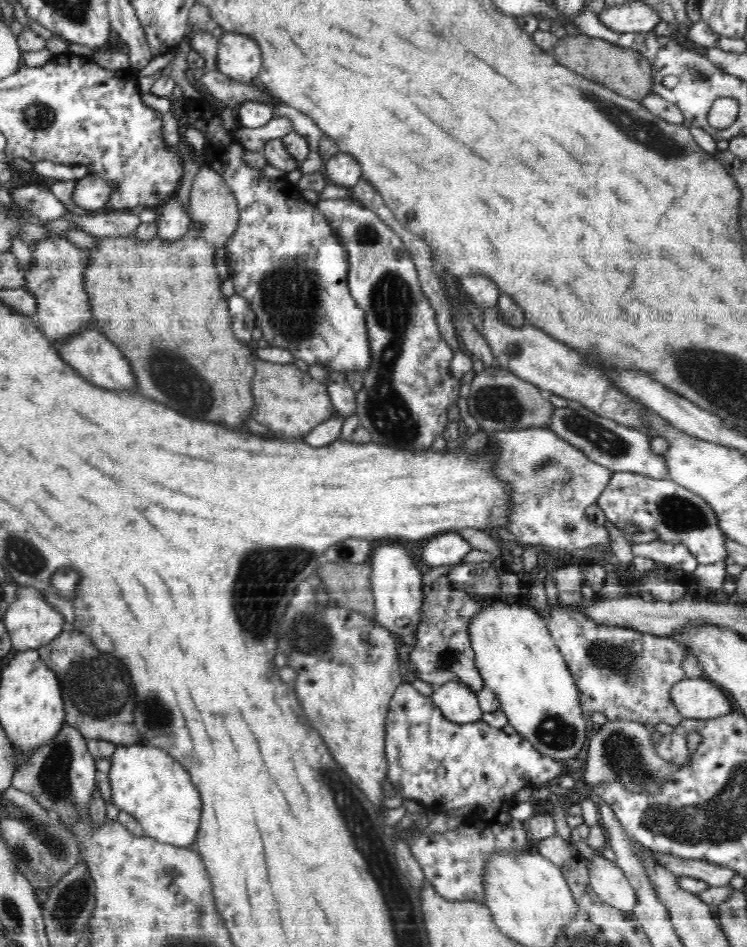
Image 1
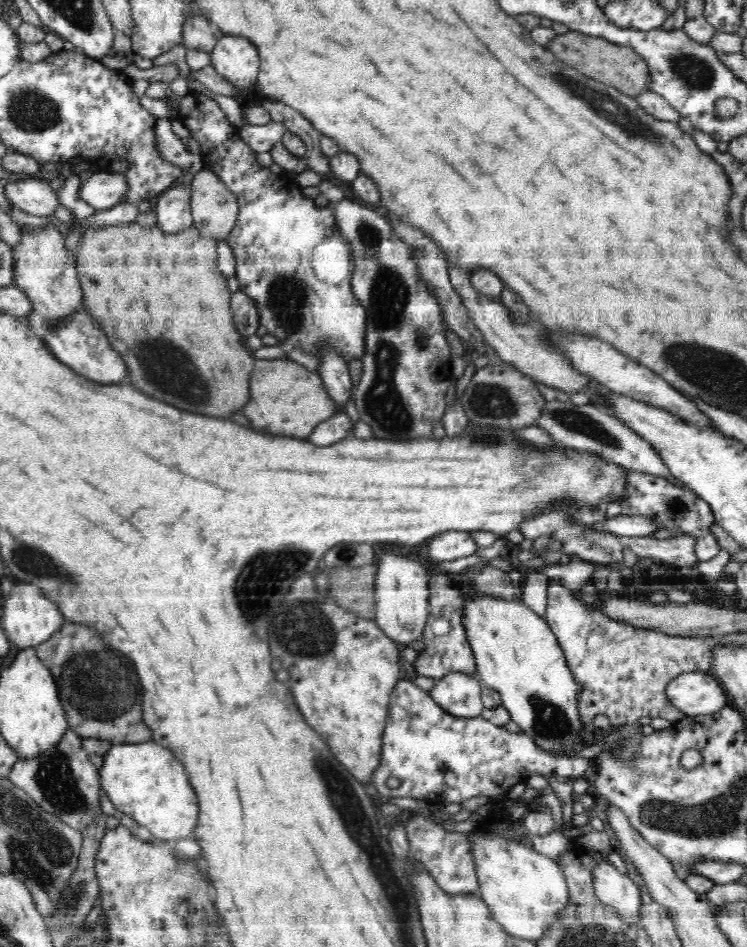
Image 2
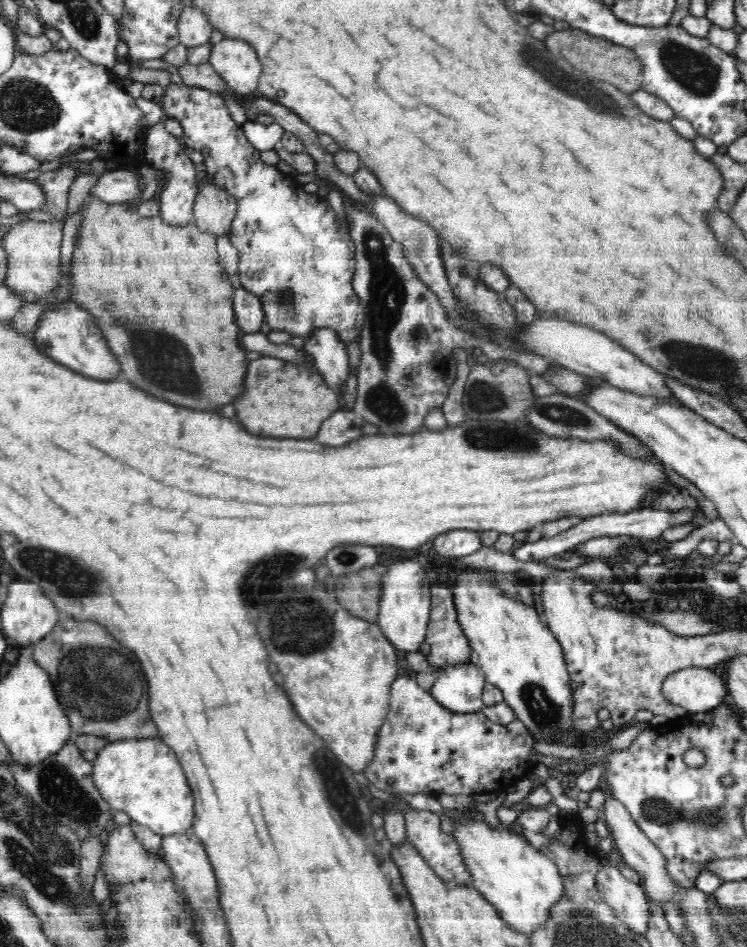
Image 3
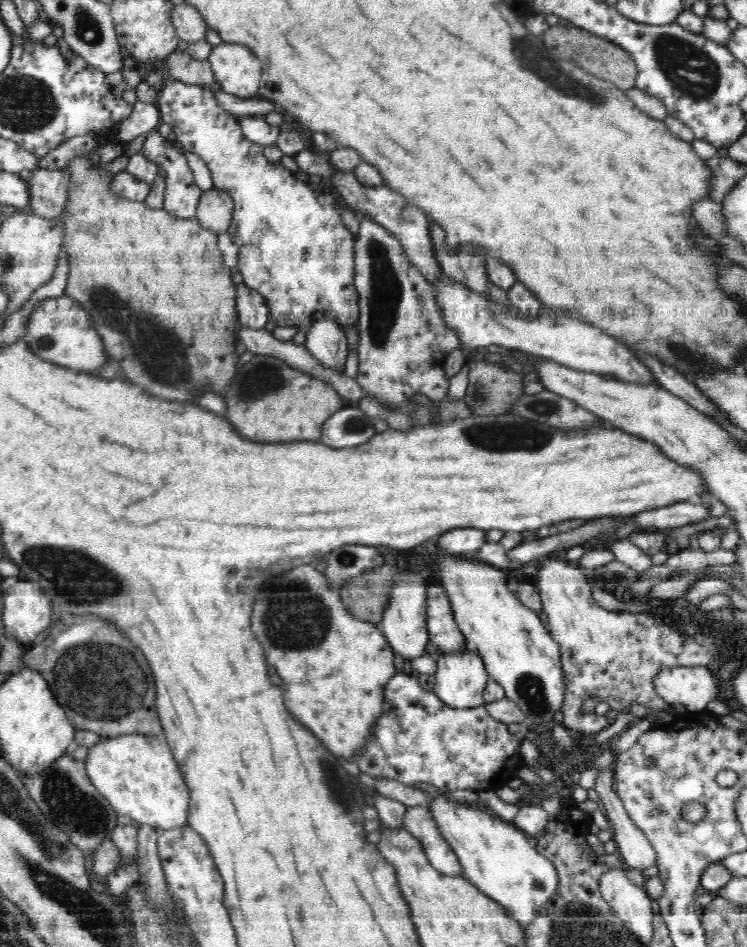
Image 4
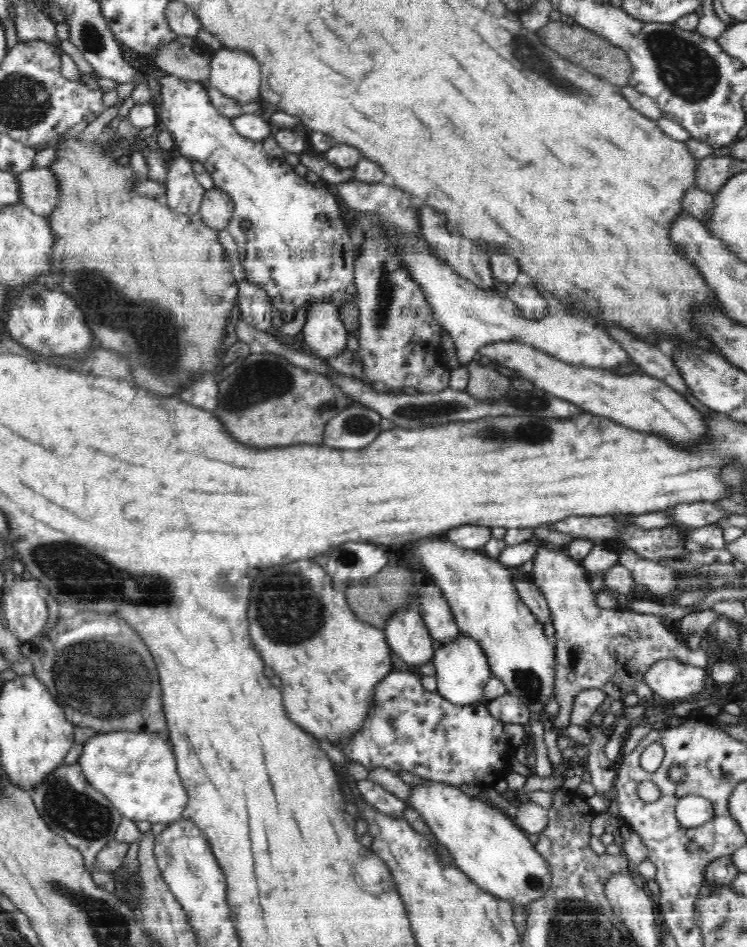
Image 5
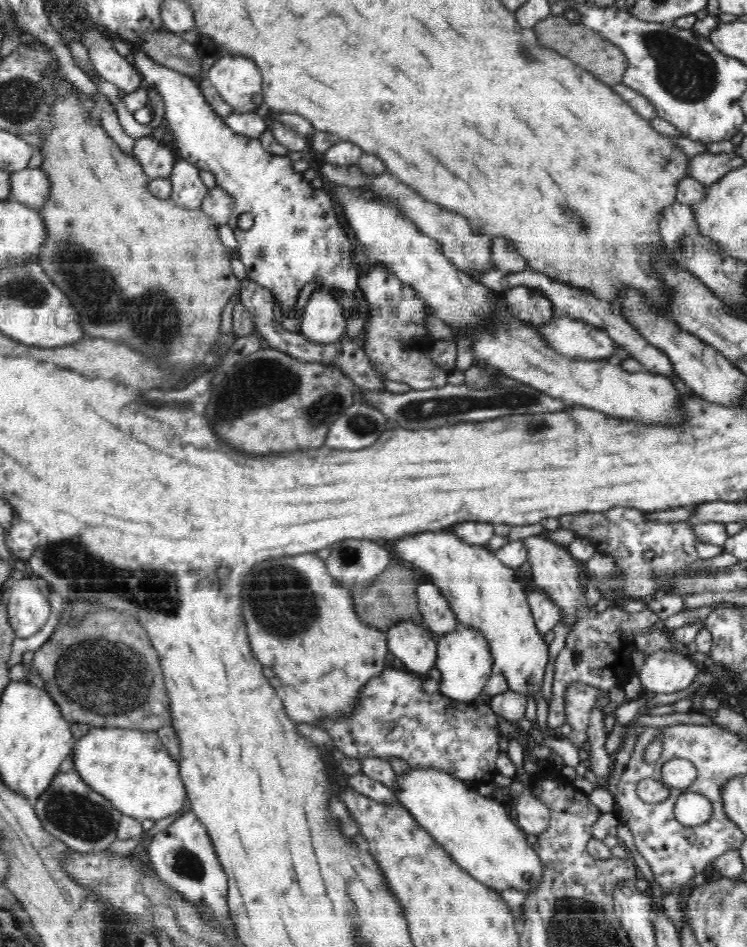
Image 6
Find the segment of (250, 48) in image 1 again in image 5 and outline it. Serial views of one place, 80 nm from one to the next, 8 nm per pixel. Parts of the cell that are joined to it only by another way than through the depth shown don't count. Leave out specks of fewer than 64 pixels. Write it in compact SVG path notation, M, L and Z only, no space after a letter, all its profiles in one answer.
M221 46L210 56L208 82L242 105L261 102L260 64L244 51Z

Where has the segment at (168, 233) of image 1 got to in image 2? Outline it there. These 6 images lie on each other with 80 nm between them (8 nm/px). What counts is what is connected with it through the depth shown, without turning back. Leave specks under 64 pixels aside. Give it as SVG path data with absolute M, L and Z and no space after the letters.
M178 184L172 190L166 190L158 200L157 222L164 232L178 233L193 226L190 214L190 190Z

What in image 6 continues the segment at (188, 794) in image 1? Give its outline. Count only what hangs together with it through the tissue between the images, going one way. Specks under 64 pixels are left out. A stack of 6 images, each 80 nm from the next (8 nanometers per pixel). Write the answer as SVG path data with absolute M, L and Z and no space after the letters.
M92 727L72 750L74 768L85 784L108 799L123 815L162 820L182 810L187 800L179 764L154 731Z

